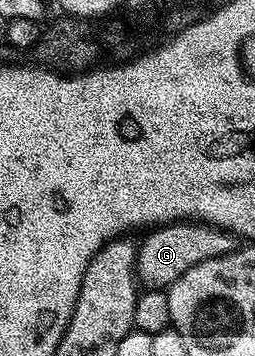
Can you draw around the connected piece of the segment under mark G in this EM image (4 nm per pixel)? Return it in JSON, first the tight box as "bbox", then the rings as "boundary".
{"bbox":[135,221,237,290],"boundary":[[[173,221],[169,225],[152,228],[144,237],[147,238],[138,244],[135,255],[135,275],[149,289],[166,290],[177,279],[181,279],[189,267],[197,267],[197,263],[205,263],[205,259],[217,259],[237,247],[236,238],[228,230],[218,229],[216,225],[204,225],[202,221]]]}

